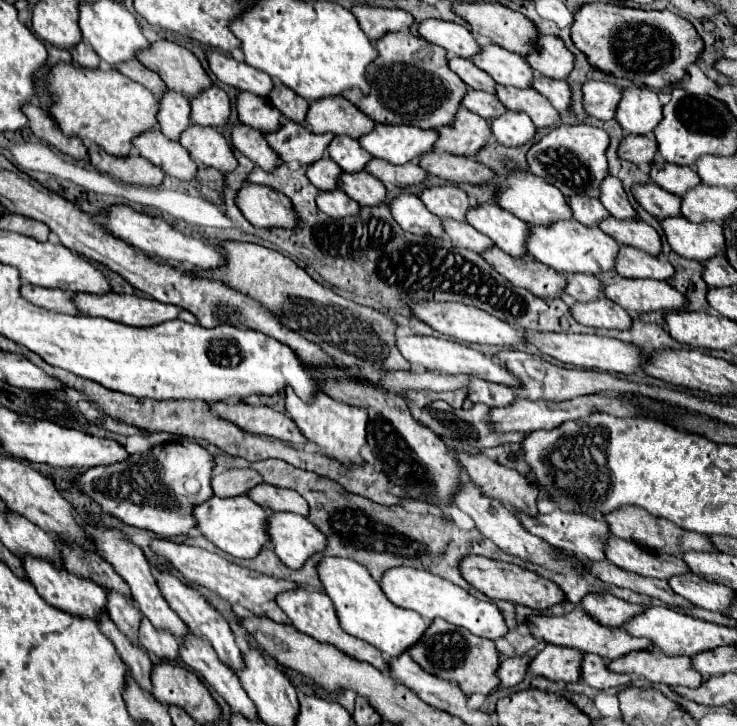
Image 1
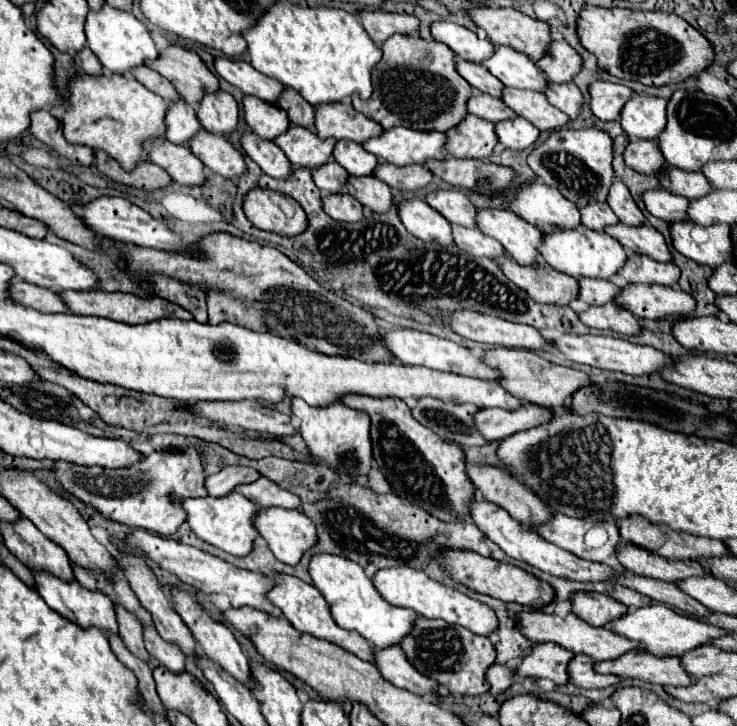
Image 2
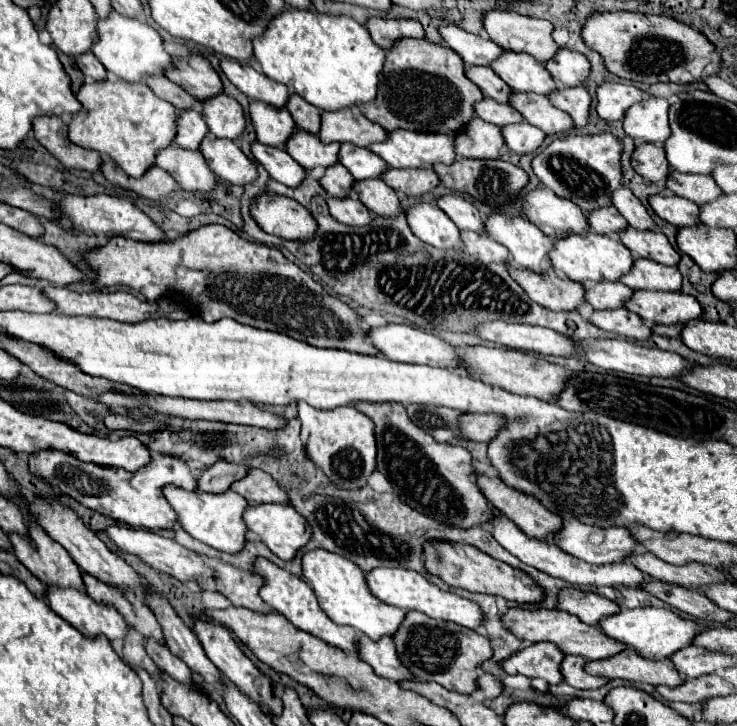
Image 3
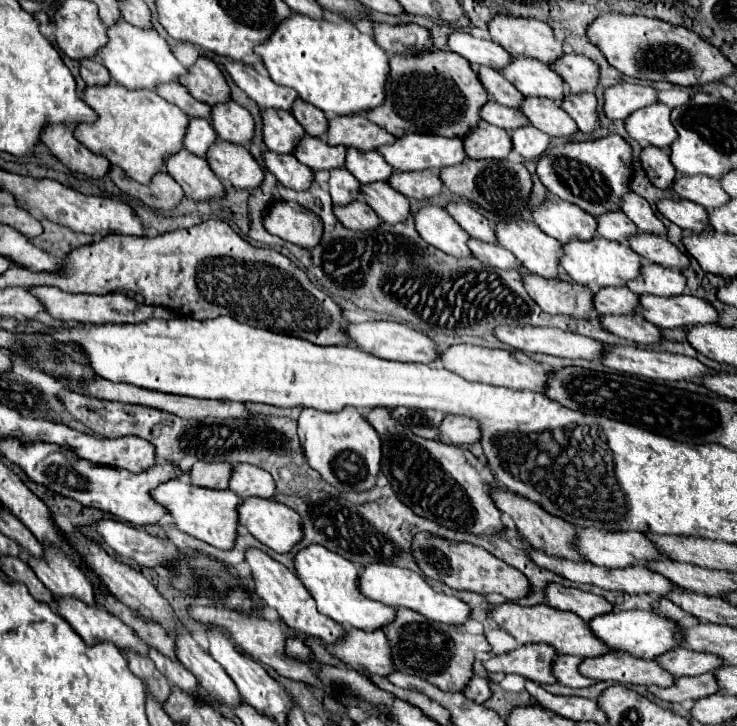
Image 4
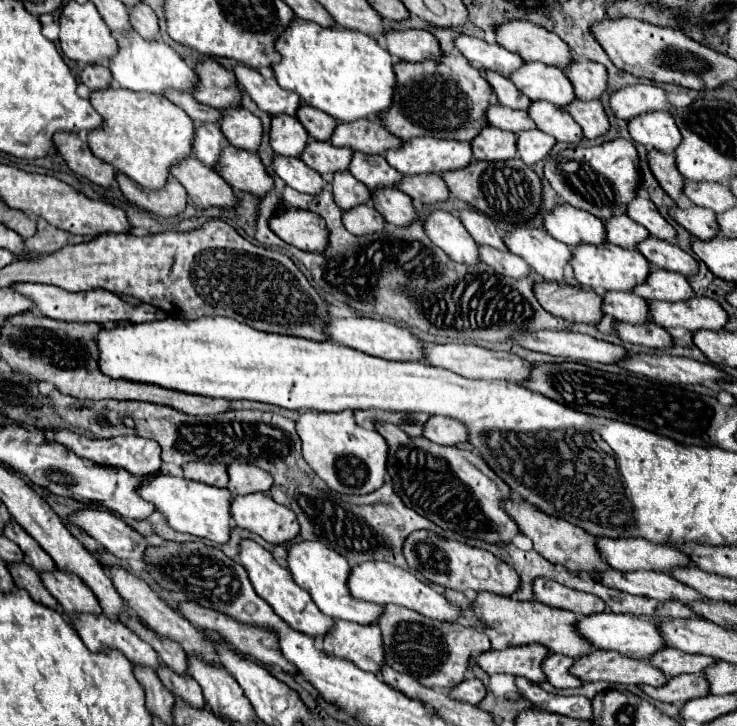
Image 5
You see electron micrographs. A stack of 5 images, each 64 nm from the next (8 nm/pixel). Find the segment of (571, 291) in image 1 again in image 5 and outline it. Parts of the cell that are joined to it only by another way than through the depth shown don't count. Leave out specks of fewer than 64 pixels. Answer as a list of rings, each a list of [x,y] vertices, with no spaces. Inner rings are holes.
[[[606,292],[602,296],[602,312],[632,324],[644,324],[650,320],[648,302],[634,292]]]

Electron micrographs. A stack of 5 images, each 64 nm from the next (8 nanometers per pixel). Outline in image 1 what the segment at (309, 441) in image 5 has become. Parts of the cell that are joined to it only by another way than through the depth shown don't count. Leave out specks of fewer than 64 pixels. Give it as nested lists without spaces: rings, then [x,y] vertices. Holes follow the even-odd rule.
[[[286,388],[286,414],[296,422],[300,432],[310,440],[316,442],[326,456],[340,460],[342,464],[362,464],[360,448],[366,442],[366,424],[368,416],[364,408],[356,408],[350,404],[340,404],[338,400],[332,400],[324,392],[316,392],[310,402],[300,400],[292,388]]]

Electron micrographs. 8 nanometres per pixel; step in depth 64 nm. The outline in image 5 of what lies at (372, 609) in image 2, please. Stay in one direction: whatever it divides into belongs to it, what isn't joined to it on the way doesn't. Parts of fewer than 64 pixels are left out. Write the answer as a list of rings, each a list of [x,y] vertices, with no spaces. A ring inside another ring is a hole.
[[[298,542],[290,548],[288,554],[288,570],[292,572],[292,578],[296,580],[298,586],[302,586],[316,606],[320,608],[322,614],[336,618],[336,620],[346,620],[346,622],[356,622],[356,624],[376,624],[378,618],[384,614],[384,608],[380,604],[372,602],[362,602],[350,596],[348,592],[348,572],[352,570],[348,560],[344,556],[332,552],[320,542]]]

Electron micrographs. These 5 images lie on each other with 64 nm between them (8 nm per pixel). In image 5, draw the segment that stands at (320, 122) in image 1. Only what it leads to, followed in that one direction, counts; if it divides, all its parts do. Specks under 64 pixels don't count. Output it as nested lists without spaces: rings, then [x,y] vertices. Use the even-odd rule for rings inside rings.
[[[356,120],[356,124],[336,124],[330,142],[334,146],[348,146],[364,154],[384,154],[386,150],[400,148],[400,140],[390,134],[380,122]]]

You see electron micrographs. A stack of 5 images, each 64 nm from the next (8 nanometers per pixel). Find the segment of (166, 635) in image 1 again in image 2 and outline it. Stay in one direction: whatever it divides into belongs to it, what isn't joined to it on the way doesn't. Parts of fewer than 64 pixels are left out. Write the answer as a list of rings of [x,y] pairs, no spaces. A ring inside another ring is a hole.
[[[144,628],[144,646],[150,652],[150,656],[154,656],[168,670],[176,674],[184,672],[186,656],[180,652],[180,648],[176,648],[176,644],[162,640],[154,628]]]

